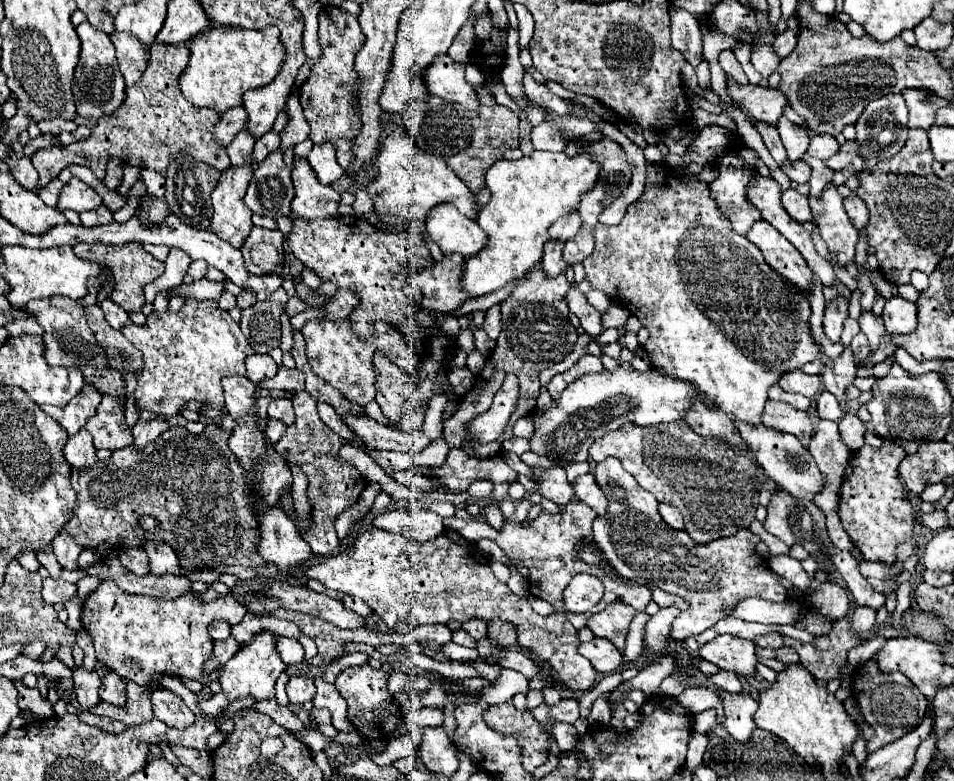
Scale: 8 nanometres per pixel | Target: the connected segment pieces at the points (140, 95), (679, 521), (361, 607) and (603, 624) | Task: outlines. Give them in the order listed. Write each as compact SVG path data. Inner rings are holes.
M153 42L149 52L151 52L149 66L143 72L139 84L125 90L127 98L119 106L119 110L115 110L115 114L97 120L97 126L93 128L89 138L63 146L63 148L37 150L33 154L31 162L35 166L35 170L39 172L37 190L45 188L51 180L55 180L59 176L59 172L63 168L67 168L69 164L75 164L75 162L77 164L85 162L85 166L91 166L97 180L103 180L105 168L107 168L107 158L111 158L111 156L117 156L125 164L131 164L131 166L153 168L161 174L165 174L171 158L177 152L199 158L201 162L215 166L219 172L223 172L223 170L227 170L227 166L231 166L225 148L219 146L219 142L215 142L215 136L211 134L211 130L215 128L215 122L219 122L222 114L210 108L191 106L179 90L179 76L187 66L189 48L185 44L178 47Z
M659 504L659 512L663 516L663 520L675 528L675 530L683 530L685 528L685 522L683 522L683 516L681 512L675 508L675 506L669 506L669 504Z
M343 596L341 598L341 602L349 608L349 610L353 610L353 612L357 612L359 616L369 616L371 614L371 608L363 602L363 600L359 600L359 598L353 598L353 596Z
M613 602L605 606L605 610L593 614L587 622L589 630L597 638L607 638L609 642L615 642L619 650L625 648L625 636L629 632L629 624L635 618L635 610L631 612L631 606L623 602Z

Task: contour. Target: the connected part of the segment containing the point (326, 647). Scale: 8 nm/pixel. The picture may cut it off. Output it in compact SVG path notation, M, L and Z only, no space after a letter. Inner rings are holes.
M275 610L273 614L277 618L287 618L287 620L295 622L303 634L307 634L311 640L315 640L325 664L331 664L335 658L342 656L345 652L345 644L349 644L349 642L363 642L363 644L371 644L377 648L381 644L391 644L391 642L399 644L405 638L403 634L381 634L381 632L375 632L369 628L341 630L321 618L311 618L307 614L291 612L291 610Z

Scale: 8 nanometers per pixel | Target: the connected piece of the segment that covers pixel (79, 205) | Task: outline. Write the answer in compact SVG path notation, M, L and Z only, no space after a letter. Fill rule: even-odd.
M71 178L63 186L63 190L59 194L57 208L59 210L67 210L69 208L69 210L75 210L75 212L83 212L83 210L95 210L101 204L103 204L101 196L89 184L85 184L79 178Z

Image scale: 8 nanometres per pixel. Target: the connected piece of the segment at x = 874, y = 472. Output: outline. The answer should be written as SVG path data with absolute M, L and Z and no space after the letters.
M885 442L881 448L865 444L861 450L851 454L851 462L843 474L843 486L839 488L839 518L851 542L867 562L893 566L897 544L907 542L913 536L913 502L903 498L905 488L897 474L897 466L903 458L905 450L895 442Z

